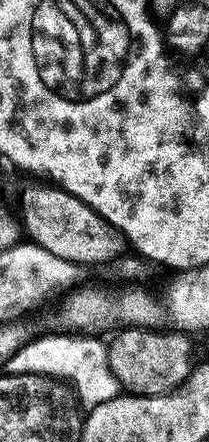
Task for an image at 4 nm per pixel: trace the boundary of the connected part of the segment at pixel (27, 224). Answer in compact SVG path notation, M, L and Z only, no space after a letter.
M55 184L47 185L28 186L20 198L18 214L22 219L22 230L31 241L46 248L46 252L54 252L54 256L62 260L83 262L85 266L111 262L125 253L126 239L120 231L95 214L82 200Z

